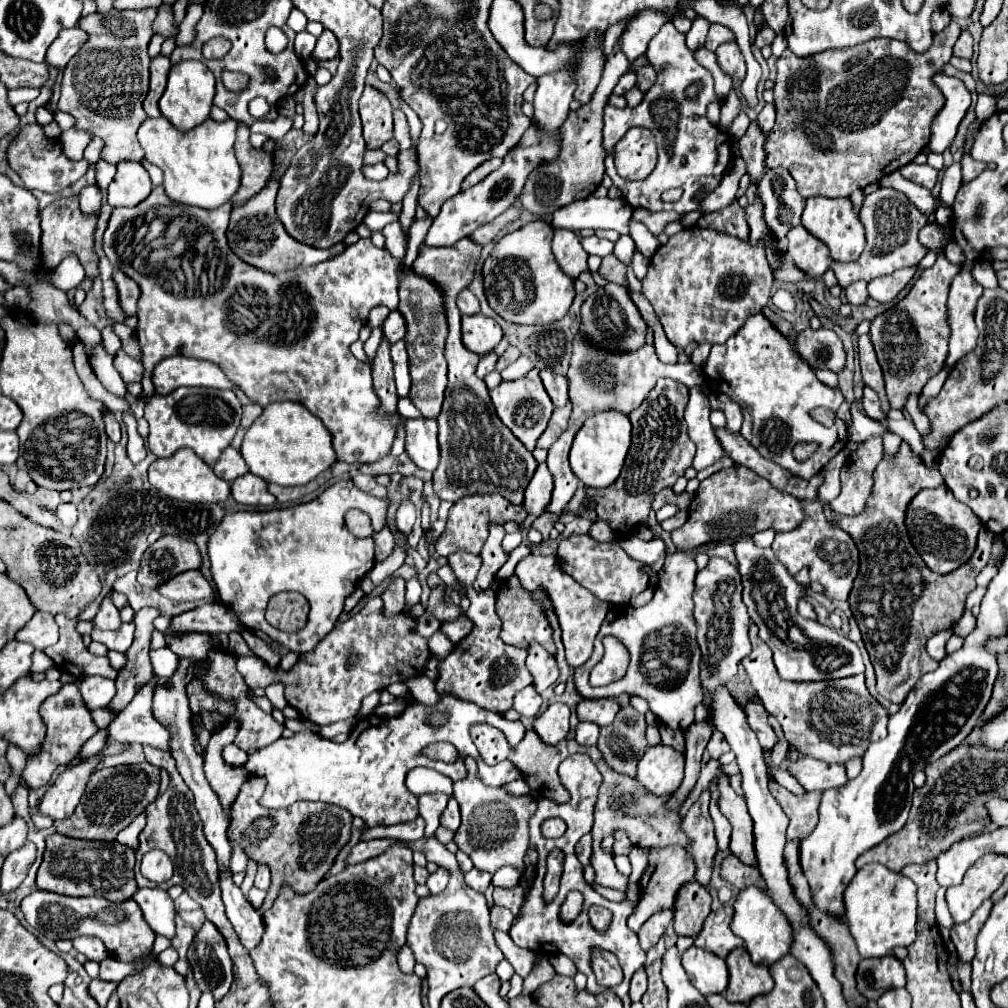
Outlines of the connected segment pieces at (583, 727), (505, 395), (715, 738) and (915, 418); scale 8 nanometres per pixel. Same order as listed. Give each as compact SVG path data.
M579 723L577 729L577 741L581 745L597 745L597 739L599 739L599 727L595 723Z
M531 369L525 377L515 379L515 381L501 381L495 389L489 391L489 395L491 395L491 401L495 405L499 419L503 421L503 425L507 425L511 429L511 433L521 443L525 443L525 447L529 451L533 451L537 439L547 429L547 423L549 423L551 413L553 413L553 403L551 403L549 395L541 383L539 369Z
M715 729L713 735L711 735L711 741L709 741L709 745L707 745L707 751L709 751L709 755L711 755L713 759L719 759L723 753L729 751L729 743L723 739L723 735L721 735L717 729Z
M907 395L907 399L905 399L905 413L913 421L913 425L917 427L919 433L929 433L929 421L927 421L925 413L919 407L919 395Z

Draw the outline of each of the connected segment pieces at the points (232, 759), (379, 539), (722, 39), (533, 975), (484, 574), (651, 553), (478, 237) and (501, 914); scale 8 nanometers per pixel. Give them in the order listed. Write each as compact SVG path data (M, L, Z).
M229 743L223 747L223 759L229 765L237 765L237 763L243 765L247 761L247 753L243 753L235 743Z
M381 529L379 533L373 533L373 539L375 539L375 559L383 561L395 547L393 535L389 529Z
M711 25L709 27L709 33L707 33L707 41L705 41L705 47L709 51L717 51L719 45L723 43L731 43L735 41L735 35L731 29L727 29L725 25Z
M541 955L541 959L539 959L539 963L531 969L531 973L523 979L523 993L533 993L541 983L545 983L545 981L549 981L551 977L555 975L555 969L551 967L551 963L549 963L549 959L545 957L545 955Z
M491 525L489 527L489 539L483 545L483 565L479 569L477 579L473 581L475 591L485 591L491 587L495 573L499 571L499 567L507 561L507 555L501 549L501 541L505 537L505 531L501 525Z
M637 535L629 537L629 539L623 539L619 541L619 545L625 549L625 553L639 561L639 563L645 563L645 565L653 565L655 561L659 561L667 549L665 549L665 543L661 539L653 539L653 541L641 541Z
M509 209L509 211L505 211L503 215L499 215L497 219L493 219L491 223L485 223L483 227L477 227L473 233L471 233L471 237L469 239L475 239L475 243L481 243L481 245L487 245L487 243L491 243L495 237L497 237L497 233L509 223L509 221L513 221L515 217L517 217L517 209Z
M493 905L491 907L491 929L493 931L509 931L509 927L513 923L513 917L515 915L509 909Z

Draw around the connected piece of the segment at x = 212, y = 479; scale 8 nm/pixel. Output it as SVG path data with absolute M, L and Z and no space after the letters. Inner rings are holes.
M179 449L175 455L167 459L157 459L155 463L151 463L149 483L161 493L165 493L167 497L177 499L177 501L203 501L203 503L215 501L219 503L219 501L225 501L231 493L229 483L217 477L213 469L207 463L203 463L191 449Z

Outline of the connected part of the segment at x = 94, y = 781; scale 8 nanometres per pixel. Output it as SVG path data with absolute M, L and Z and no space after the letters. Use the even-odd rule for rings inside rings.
M149 763L123 765L95 771L85 787L85 793L69 819L55 821L55 831L73 839L113 841L159 793L159 767Z

